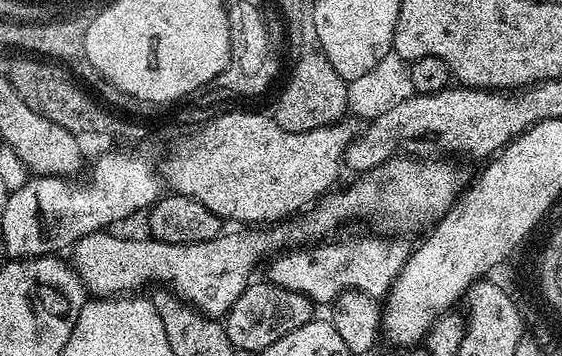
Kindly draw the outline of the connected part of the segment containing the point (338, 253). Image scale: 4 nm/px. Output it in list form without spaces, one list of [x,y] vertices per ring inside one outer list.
[[[388,235],[360,237],[357,241],[340,241],[337,245],[296,247],[293,253],[281,252],[268,269],[267,280],[295,293],[301,293],[313,303],[331,303],[348,289],[356,289],[370,297],[384,299],[410,256],[410,245]]]

